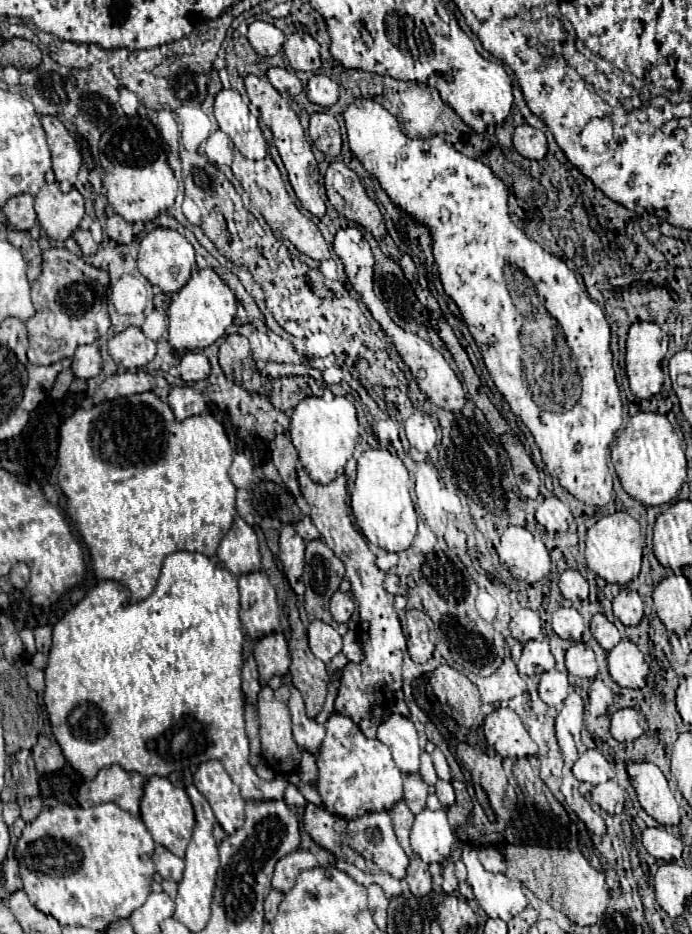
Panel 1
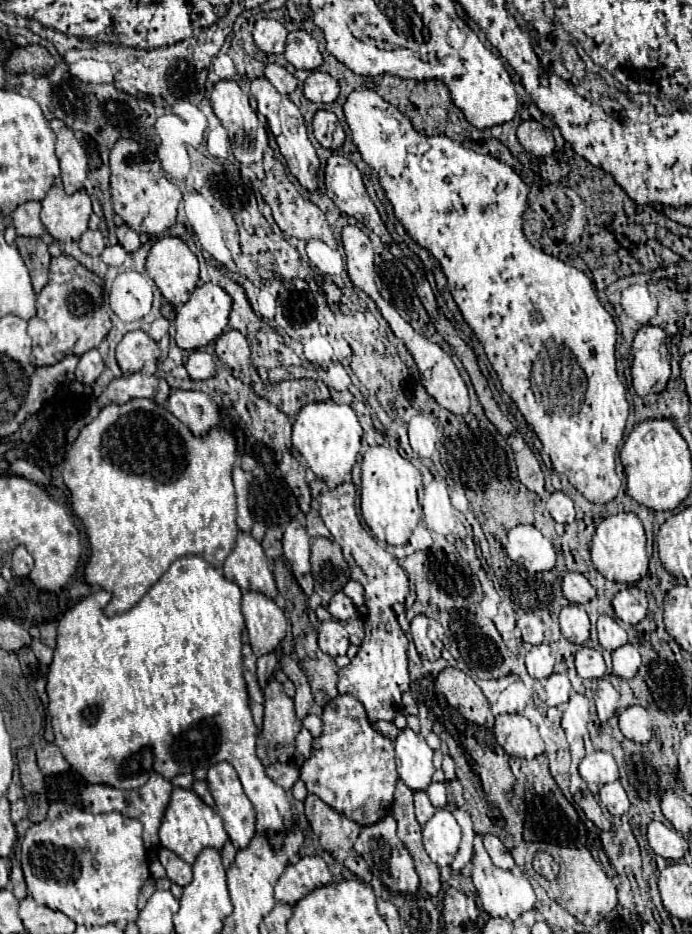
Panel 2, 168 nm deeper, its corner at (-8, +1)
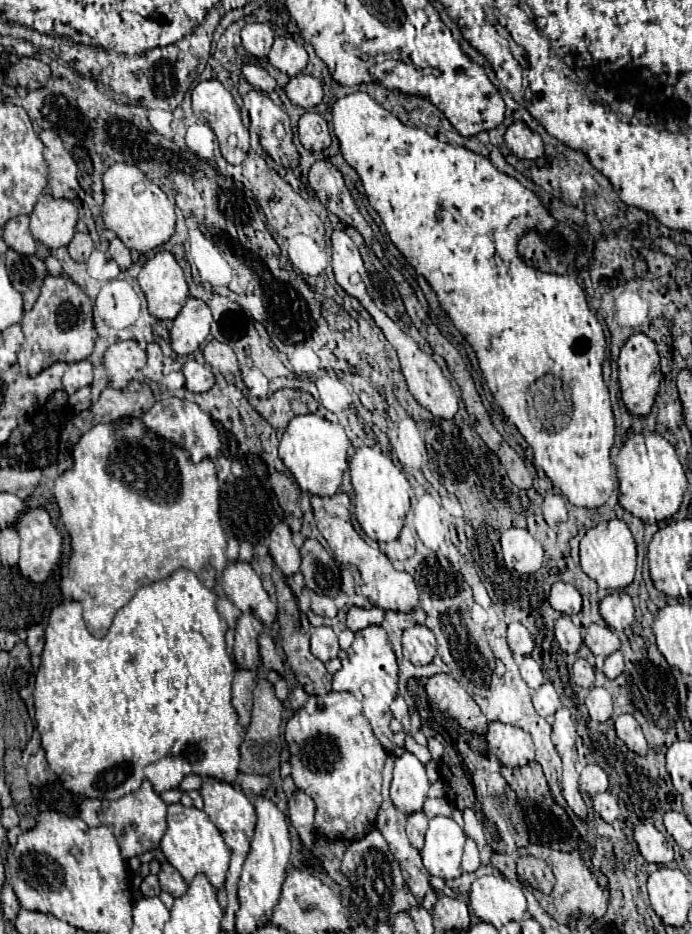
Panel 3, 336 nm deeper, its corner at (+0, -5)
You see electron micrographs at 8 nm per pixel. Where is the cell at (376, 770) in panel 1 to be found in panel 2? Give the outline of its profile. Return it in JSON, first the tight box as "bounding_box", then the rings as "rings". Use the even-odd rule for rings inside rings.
{"bounding_box":[301,696,395,826],"rings":[[[337,696],[323,708],[323,732],[313,742],[311,758],[301,766],[301,780],[309,794],[319,796],[333,810],[349,816],[359,826],[371,826],[389,814],[395,784],[395,746],[371,728],[363,704],[355,696]]]}

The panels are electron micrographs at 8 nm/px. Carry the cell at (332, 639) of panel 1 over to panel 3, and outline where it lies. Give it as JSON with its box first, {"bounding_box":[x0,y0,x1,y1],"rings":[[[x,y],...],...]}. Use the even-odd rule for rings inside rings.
{"bounding_box":[311,626,339,662],"rings":[[[319,626],[313,630],[311,634],[311,652],[315,658],[319,658],[321,662],[327,662],[331,658],[337,656],[339,652],[339,642],[337,642],[337,634],[329,628],[329,626]]]}

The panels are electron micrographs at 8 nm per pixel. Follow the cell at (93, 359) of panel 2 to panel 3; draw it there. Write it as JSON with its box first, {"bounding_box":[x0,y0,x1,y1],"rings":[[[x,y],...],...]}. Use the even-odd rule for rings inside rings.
{"bounding_box":[63,360,93,394],"rings":[[[89,360],[69,364],[67,372],[63,374],[63,390],[67,394],[75,394],[79,388],[89,386],[93,382],[93,366]]]}

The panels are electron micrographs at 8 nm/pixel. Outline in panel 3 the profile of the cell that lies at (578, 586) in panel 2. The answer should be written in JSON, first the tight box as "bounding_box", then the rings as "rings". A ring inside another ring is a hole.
{"bounding_box":[549,582,581,616],"rings":[[[555,582],[549,592],[549,604],[567,616],[577,614],[581,610],[581,594],[577,592],[575,586],[565,584],[565,582]]]}

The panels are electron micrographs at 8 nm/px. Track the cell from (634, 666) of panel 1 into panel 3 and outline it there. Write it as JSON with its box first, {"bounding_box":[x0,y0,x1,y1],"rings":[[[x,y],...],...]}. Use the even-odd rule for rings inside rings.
{"bounding_box":[603,652,625,678],"rings":[[[613,652],[611,656],[605,658],[605,666],[603,666],[603,672],[607,678],[617,678],[621,672],[623,672],[625,664],[623,664],[623,654],[621,652]]]}

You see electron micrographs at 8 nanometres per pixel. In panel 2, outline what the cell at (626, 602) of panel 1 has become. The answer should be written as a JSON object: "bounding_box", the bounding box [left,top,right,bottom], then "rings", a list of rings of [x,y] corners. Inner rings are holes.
{"bounding_box":[613,586,647,624],"rings":[[[625,586],[615,598],[613,598],[613,610],[615,616],[625,624],[637,624],[647,614],[647,598],[645,592],[641,592],[635,586]]]}

